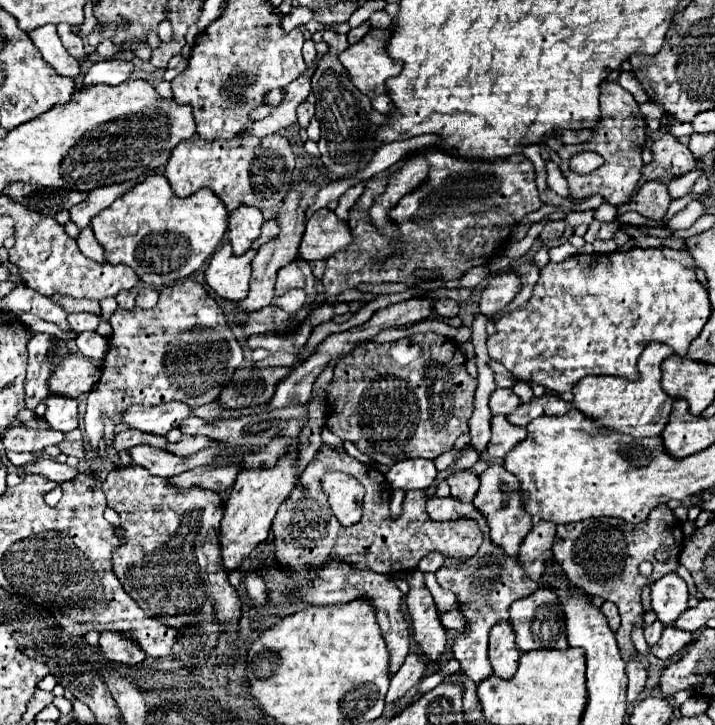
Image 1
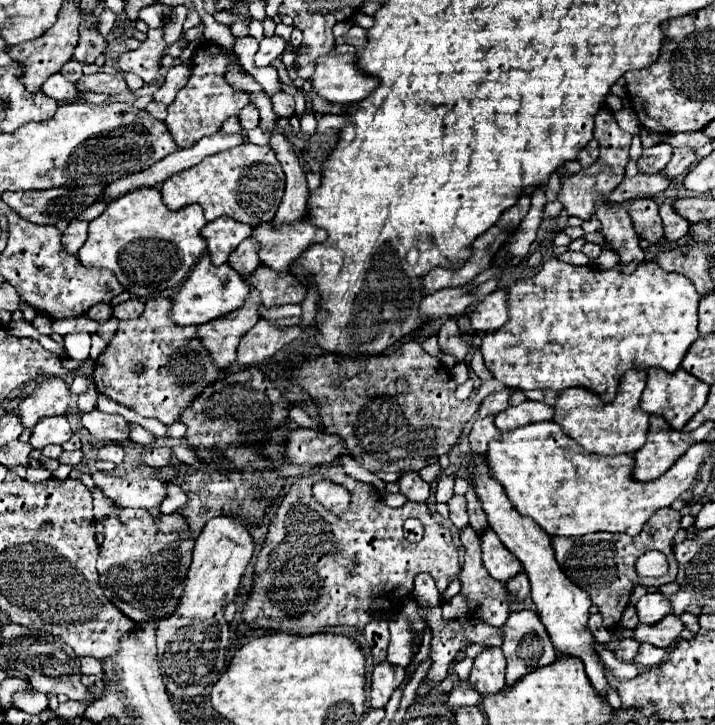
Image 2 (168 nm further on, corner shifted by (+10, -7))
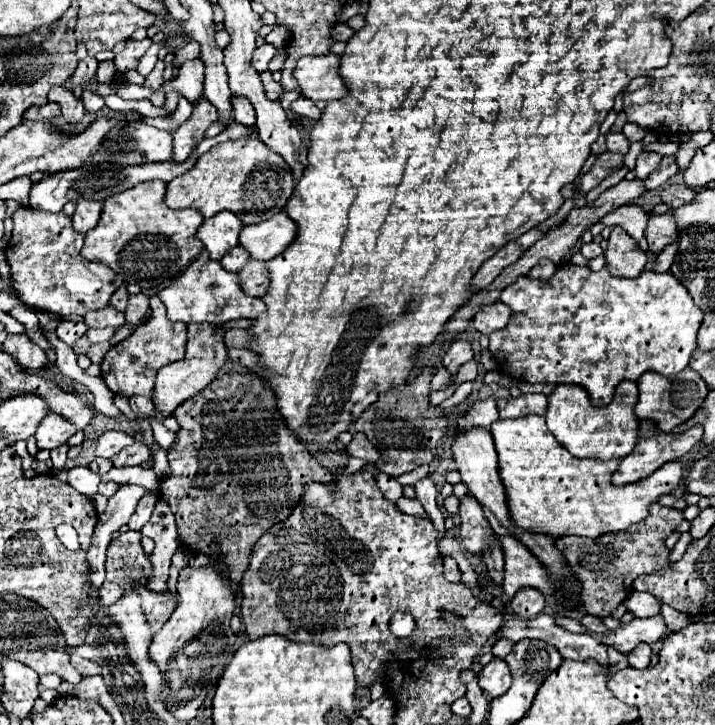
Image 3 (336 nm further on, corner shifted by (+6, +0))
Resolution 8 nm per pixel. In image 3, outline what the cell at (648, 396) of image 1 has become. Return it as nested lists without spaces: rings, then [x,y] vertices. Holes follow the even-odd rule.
[[[620,381],[614,399],[606,407],[594,407],[586,389],[576,385],[558,385],[548,397],[548,429],[574,457],[626,457],[638,443],[638,417],[634,407],[638,403],[638,385],[634,381]]]

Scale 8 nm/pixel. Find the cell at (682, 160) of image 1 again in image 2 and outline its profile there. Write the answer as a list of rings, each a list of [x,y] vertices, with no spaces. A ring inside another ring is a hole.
[[[662,172],[658,174],[638,174],[634,178],[624,178],[618,188],[610,194],[612,204],[622,204],[636,198],[652,198],[658,192],[664,192],[668,188],[668,180]]]

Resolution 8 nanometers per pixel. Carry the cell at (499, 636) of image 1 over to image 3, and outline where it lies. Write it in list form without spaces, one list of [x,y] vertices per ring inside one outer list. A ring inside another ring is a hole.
[[[494,657],[490,663],[486,663],[478,673],[478,685],[490,697],[504,695],[512,685],[512,673],[506,661],[500,657]]]

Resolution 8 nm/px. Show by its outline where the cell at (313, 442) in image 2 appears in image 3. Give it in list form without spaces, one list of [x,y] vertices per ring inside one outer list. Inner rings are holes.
[[[354,433],[354,439],[344,447],[344,453],[350,455],[350,457],[360,457],[360,459],[364,459],[368,463],[374,463],[378,459],[378,451],[366,439],[364,433]]]

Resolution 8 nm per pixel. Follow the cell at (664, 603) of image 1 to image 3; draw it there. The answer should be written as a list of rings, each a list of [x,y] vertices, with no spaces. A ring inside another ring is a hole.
[[[632,591],[624,605],[626,605],[628,611],[632,611],[636,617],[652,617],[652,615],[658,615],[658,613],[660,613],[662,601],[658,601],[658,597],[654,597],[652,593]]]

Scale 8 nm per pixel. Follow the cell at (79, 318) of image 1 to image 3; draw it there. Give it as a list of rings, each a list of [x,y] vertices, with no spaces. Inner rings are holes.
[[[108,305],[108,307],[100,309],[100,311],[90,311],[90,313],[86,313],[84,323],[86,323],[88,327],[120,327],[120,325],[124,325],[126,321],[124,321],[124,313],[120,313],[120,311],[116,311],[114,307]]]

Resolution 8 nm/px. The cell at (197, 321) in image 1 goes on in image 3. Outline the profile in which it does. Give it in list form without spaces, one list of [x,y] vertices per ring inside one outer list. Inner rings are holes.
[[[154,295],[150,297],[150,315],[136,327],[136,331],[126,337],[122,343],[114,345],[100,369],[102,369],[102,379],[106,381],[108,389],[122,395],[122,397],[134,397],[142,395],[152,399],[154,397],[154,377],[156,371],[164,365],[170,365],[174,361],[180,361],[186,355],[186,325],[182,323],[172,323],[166,317],[166,307],[162,305],[160,297]],[[130,357],[136,357],[138,361],[132,363]]]

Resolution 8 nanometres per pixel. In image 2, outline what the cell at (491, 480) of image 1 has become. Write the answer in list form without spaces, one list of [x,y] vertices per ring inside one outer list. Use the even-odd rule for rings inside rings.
[[[492,530],[486,532],[486,536],[482,536],[480,544],[484,566],[494,580],[506,584],[508,580],[512,580],[516,574],[522,572],[520,560],[500,542],[500,538]]]

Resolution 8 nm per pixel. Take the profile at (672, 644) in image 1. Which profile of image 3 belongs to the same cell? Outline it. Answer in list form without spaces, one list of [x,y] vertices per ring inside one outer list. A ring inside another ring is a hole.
[[[640,643],[636,649],[632,649],[628,653],[630,667],[634,667],[634,669],[646,669],[650,665],[650,657],[652,657],[652,647],[646,643]]]

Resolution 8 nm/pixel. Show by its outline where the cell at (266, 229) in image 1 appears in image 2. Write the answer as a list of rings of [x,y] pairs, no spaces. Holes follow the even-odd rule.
[[[244,240],[230,256],[228,256],[228,264],[238,272],[238,274],[250,274],[254,272],[254,268],[258,268],[258,244],[254,244],[254,240]]]

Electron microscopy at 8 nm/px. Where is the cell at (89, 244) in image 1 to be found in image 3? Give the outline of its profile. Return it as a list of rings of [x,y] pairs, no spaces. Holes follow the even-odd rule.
[[[86,199],[78,201],[76,211],[72,215],[72,229],[76,233],[90,231],[92,227],[96,227],[96,223],[100,219],[100,211],[102,211],[102,207],[98,201],[86,201]]]

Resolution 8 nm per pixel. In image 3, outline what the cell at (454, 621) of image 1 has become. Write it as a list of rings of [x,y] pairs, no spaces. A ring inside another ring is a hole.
[[[498,639],[494,645],[492,645],[492,653],[496,655],[496,657],[506,657],[510,651],[512,651],[512,641],[508,641],[508,639]]]

